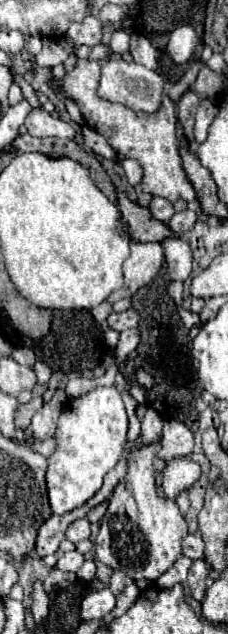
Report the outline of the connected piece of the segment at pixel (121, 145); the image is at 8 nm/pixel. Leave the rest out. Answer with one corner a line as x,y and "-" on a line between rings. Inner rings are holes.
78,60
76,68
64,76
64,84
58,86
56,82
52,82
52,86
62,96
76,100
86,124
90,128
94,128
96,132
100,132
116,152
120,152
128,158
132,156
140,162
140,166
144,168
144,178
142,178
140,188
144,192
148,192
152,196
168,198
170,202
176,202
178,198
182,198
186,202
196,200
196,190
190,184
190,180
182,168
180,154
178,154
178,138
176,138
178,118
176,118
174,102
168,96
164,96
164,102
162,102
158,112
154,112
154,114
134,112
122,104
112,104
108,100
102,100
96,94
98,78
100,78
100,64
98,62

